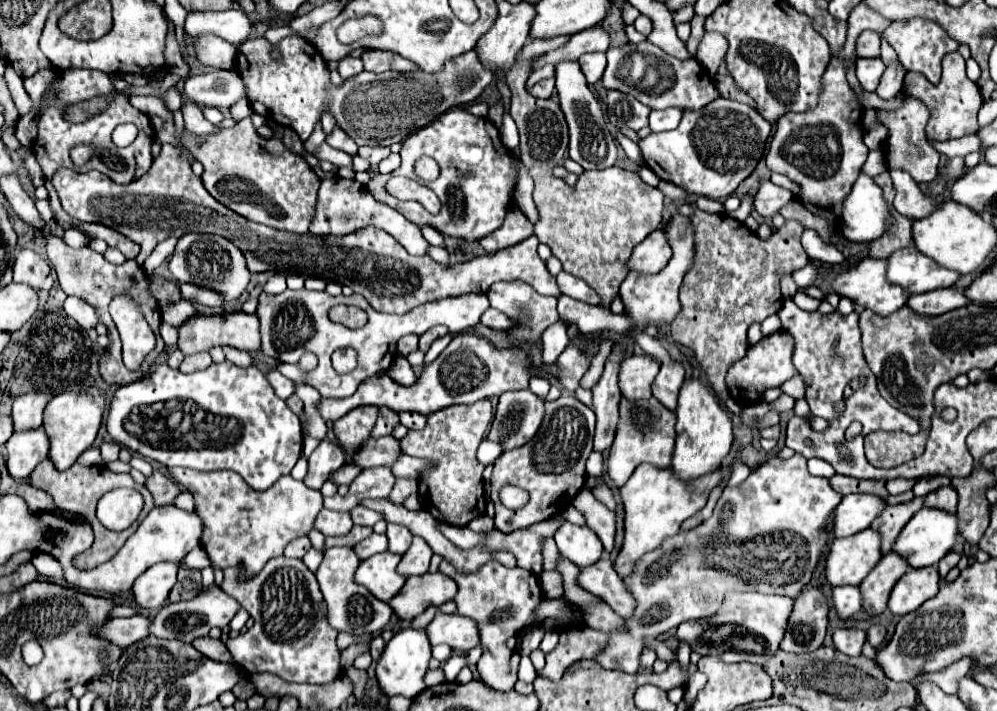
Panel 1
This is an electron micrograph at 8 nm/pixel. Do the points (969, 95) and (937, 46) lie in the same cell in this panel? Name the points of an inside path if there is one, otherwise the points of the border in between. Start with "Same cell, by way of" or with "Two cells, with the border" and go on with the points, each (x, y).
Two cells, with the border (908, 72), (915, 71), (922, 73), (929, 80), (930, 84), (939, 84), (942, 75), (943, 57), (945, 57), (947, 53), (957, 51)

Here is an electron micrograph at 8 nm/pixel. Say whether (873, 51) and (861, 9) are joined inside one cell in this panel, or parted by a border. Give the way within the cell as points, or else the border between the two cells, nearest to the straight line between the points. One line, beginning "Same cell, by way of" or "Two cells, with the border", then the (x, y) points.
Two cells, with the border (858, 58), (855, 53), (855, 45), (858, 36), (862, 34), (863, 31), (866, 30), (871, 30), (880, 33)

